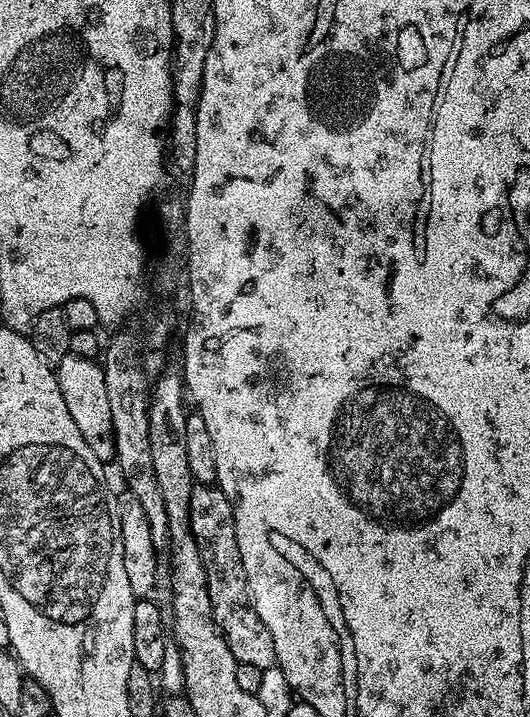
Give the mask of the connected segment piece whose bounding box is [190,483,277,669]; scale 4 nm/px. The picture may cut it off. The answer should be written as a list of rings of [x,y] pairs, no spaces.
[[[197,483],[190,494],[190,530],[196,539],[200,557],[206,570],[206,586],[210,590],[210,606],[216,625],[230,646],[237,664],[249,664],[259,668],[277,667],[274,654],[274,638],[266,630],[266,622],[258,618],[248,595],[246,566],[242,566],[242,554],[238,554],[238,534],[234,522],[232,504],[216,484]]]

